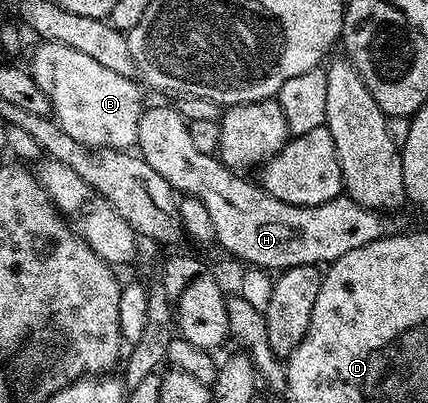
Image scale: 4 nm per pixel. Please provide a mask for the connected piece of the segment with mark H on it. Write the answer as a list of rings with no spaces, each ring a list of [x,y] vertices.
[[[176,105],[153,106],[142,113],[139,120],[136,149],[167,184],[171,184],[178,195],[189,195],[198,198],[211,216],[216,245],[226,250],[226,255],[250,262],[253,266],[262,266],[265,270],[280,272],[290,270],[293,266],[315,266],[339,260],[339,256],[347,256],[347,252],[355,252],[355,248],[363,248],[363,244],[371,244],[380,238],[388,238],[402,229],[401,222],[389,212],[369,210],[347,196],[332,198],[323,204],[314,206],[296,206],[287,204],[275,196],[271,196],[256,181],[248,182],[238,171],[229,169],[220,157],[199,152],[191,141],[189,122],[177,110]]]

